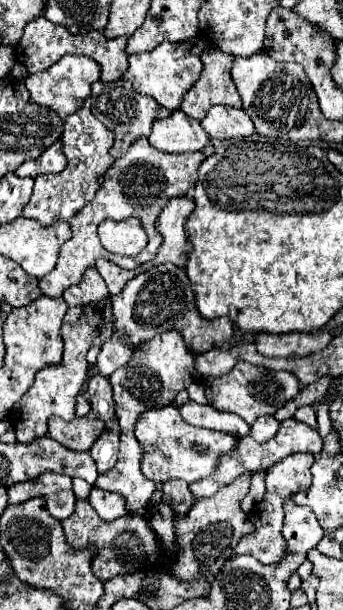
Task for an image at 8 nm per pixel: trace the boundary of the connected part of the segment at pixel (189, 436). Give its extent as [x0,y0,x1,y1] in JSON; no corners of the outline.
[136,405,238,483]

